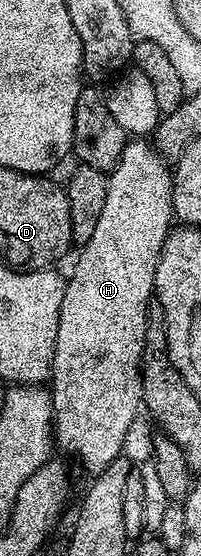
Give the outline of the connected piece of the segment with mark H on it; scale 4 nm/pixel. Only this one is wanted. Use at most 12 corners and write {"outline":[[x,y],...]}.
{"outline":[[128,141],[66,279],[53,434],[92,475],[143,406],[173,229],[162,153]]}

